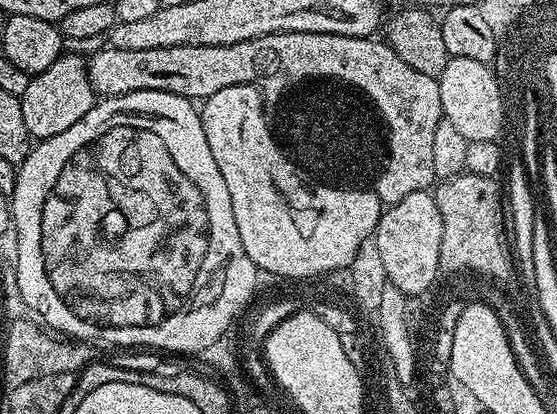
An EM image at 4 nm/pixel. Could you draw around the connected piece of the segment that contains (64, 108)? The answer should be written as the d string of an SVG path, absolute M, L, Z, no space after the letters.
M60 54L50 69L31 76L26 85L26 93L20 95L22 117L33 140L49 139L58 133L66 133L74 121L82 121L82 117L86 117L86 113L90 113L90 109L98 102L96 90L88 80L85 56L68 54Z

